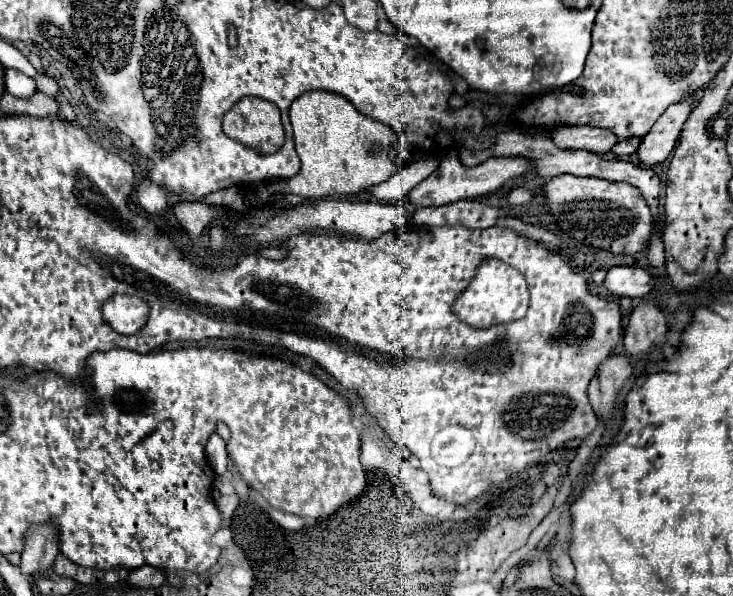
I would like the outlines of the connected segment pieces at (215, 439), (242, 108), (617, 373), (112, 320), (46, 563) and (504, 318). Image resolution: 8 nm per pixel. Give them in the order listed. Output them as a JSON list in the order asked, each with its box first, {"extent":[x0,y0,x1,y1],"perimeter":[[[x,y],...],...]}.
[{"extent":[206,433,228,475],"perimeter":[[[212,433],[208,443],[206,443],[206,457],[210,461],[210,465],[214,467],[216,475],[222,475],[226,473],[228,469],[228,453],[226,453],[226,441],[218,435],[218,433]]]},{"extent":[224,97,284,153],"perimeter":[[[258,97],[240,99],[224,115],[224,133],[260,153],[276,153],[284,143],[278,107]]]},{"extent":[588,353,632,423],"perimeter":[[[622,353],[622,355],[614,355],[614,357],[606,359],[600,365],[594,379],[590,381],[588,397],[590,397],[594,411],[602,417],[604,423],[612,423],[612,409],[614,409],[616,395],[618,395],[622,383],[630,377],[630,373],[632,373],[630,361]]]},{"extent":[102,295,148,335],"perimeter":[[[114,295],[102,305],[104,321],[122,335],[134,335],[138,329],[142,329],[148,321],[148,313],[148,303],[132,295]]]},{"extent":[20,525,60,575],"perimeter":[[[34,525],[26,537],[26,547],[22,551],[20,571],[24,575],[36,575],[48,571],[60,553],[54,525]]]},{"extent":[454,259,528,329],"perimeter":[[[486,259],[476,273],[476,279],[470,283],[470,287],[458,297],[454,305],[454,313],[466,321],[472,327],[486,329],[490,325],[500,325],[508,321],[516,321],[526,315],[528,309],[528,285],[524,275],[518,273],[518,269],[506,265],[500,259]]]}]

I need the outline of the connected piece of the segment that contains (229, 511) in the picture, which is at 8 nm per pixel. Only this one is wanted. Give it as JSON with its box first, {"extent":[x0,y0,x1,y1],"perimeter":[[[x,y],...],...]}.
{"extent":[218,493,240,519],"perimeter":[[[234,493],[234,495],[222,495],[220,501],[218,501],[218,509],[220,509],[222,517],[224,517],[224,519],[230,519],[230,517],[234,515],[238,503],[240,503],[240,499],[238,499],[236,493]]]}

